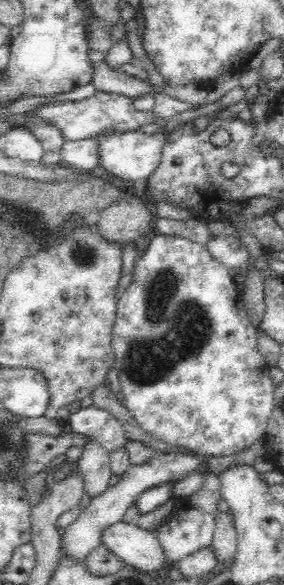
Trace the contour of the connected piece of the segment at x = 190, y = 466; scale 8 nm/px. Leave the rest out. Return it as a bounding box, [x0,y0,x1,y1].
[62,452,205,560]

